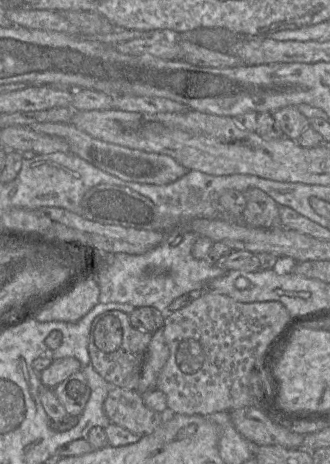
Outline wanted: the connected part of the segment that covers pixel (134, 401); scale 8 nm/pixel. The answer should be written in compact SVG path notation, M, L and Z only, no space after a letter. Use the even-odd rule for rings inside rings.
M118 386L109 391L104 411L111 423L141 437L151 434L164 422L164 414L146 406L142 394Z

